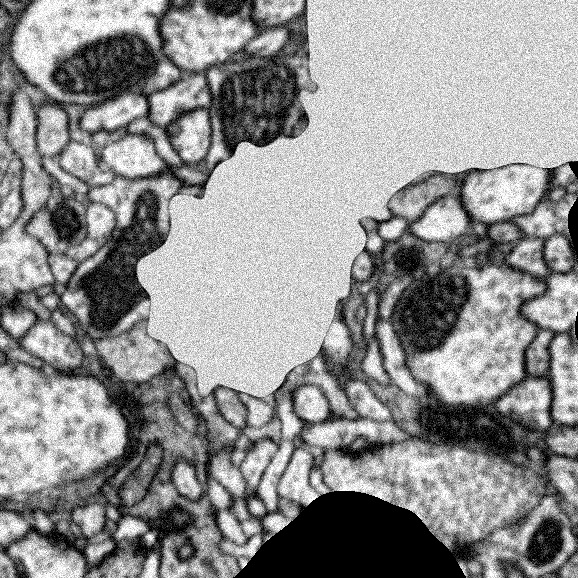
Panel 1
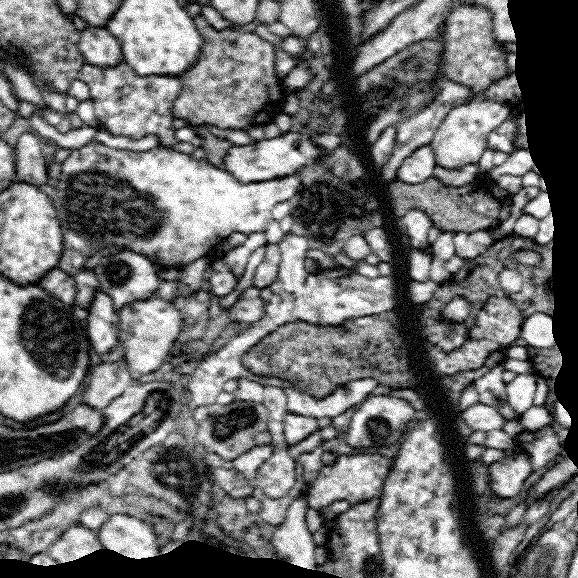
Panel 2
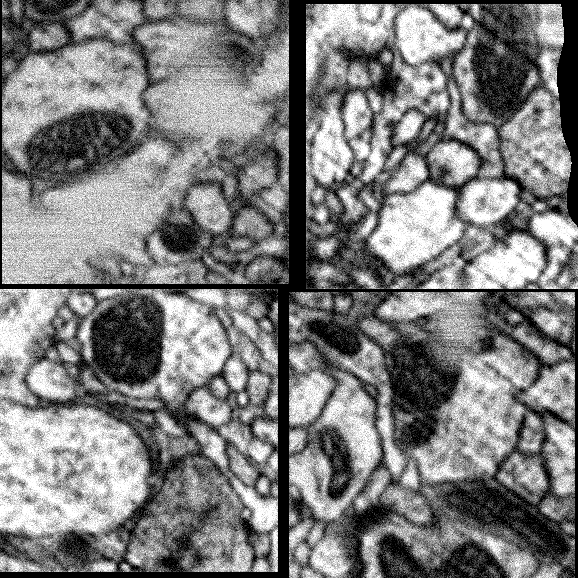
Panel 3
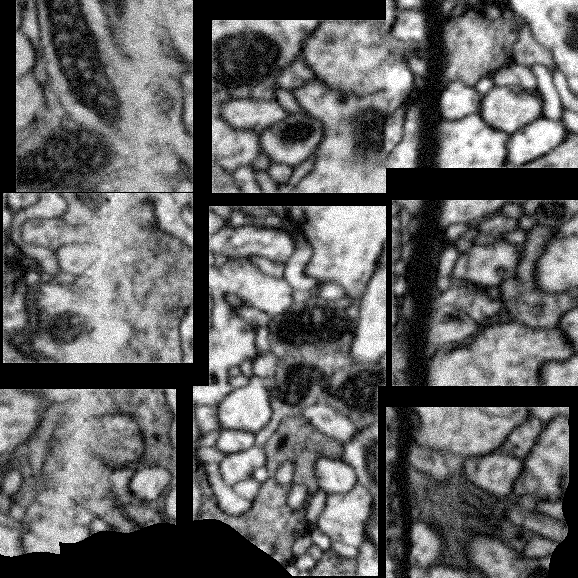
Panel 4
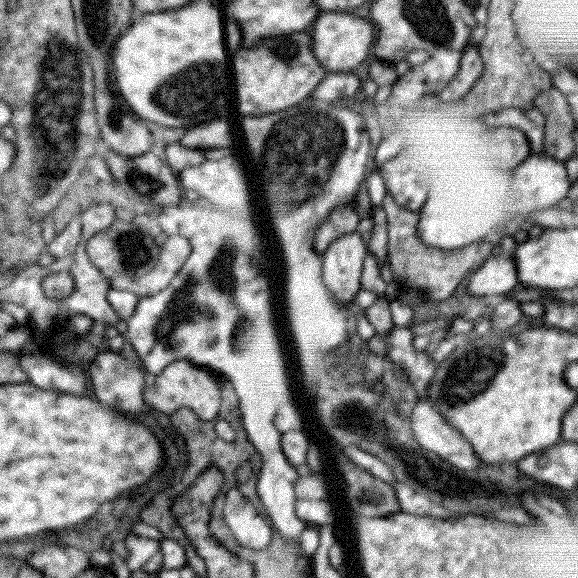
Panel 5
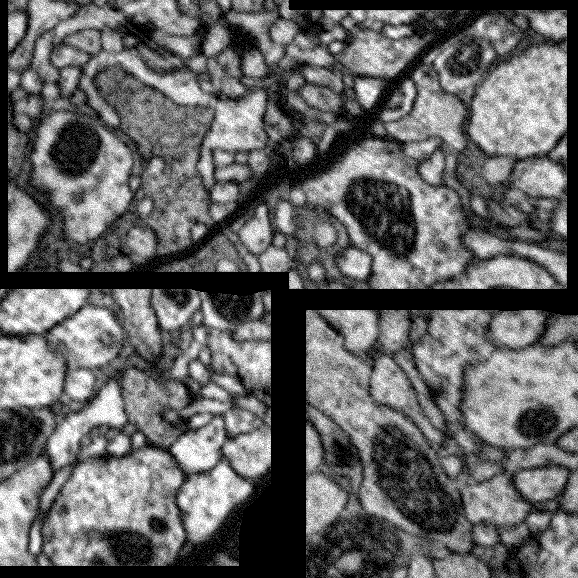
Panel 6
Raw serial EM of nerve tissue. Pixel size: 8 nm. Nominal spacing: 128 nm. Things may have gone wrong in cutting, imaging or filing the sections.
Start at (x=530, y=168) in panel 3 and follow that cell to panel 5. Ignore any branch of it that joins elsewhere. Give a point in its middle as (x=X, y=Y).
(x=559, y=144)

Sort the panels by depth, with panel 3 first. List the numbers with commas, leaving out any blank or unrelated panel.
3, 1, 5, 2, 4, 6

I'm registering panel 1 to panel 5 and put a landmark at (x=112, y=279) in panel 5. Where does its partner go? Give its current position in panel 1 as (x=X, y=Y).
(x=43, y=252)

